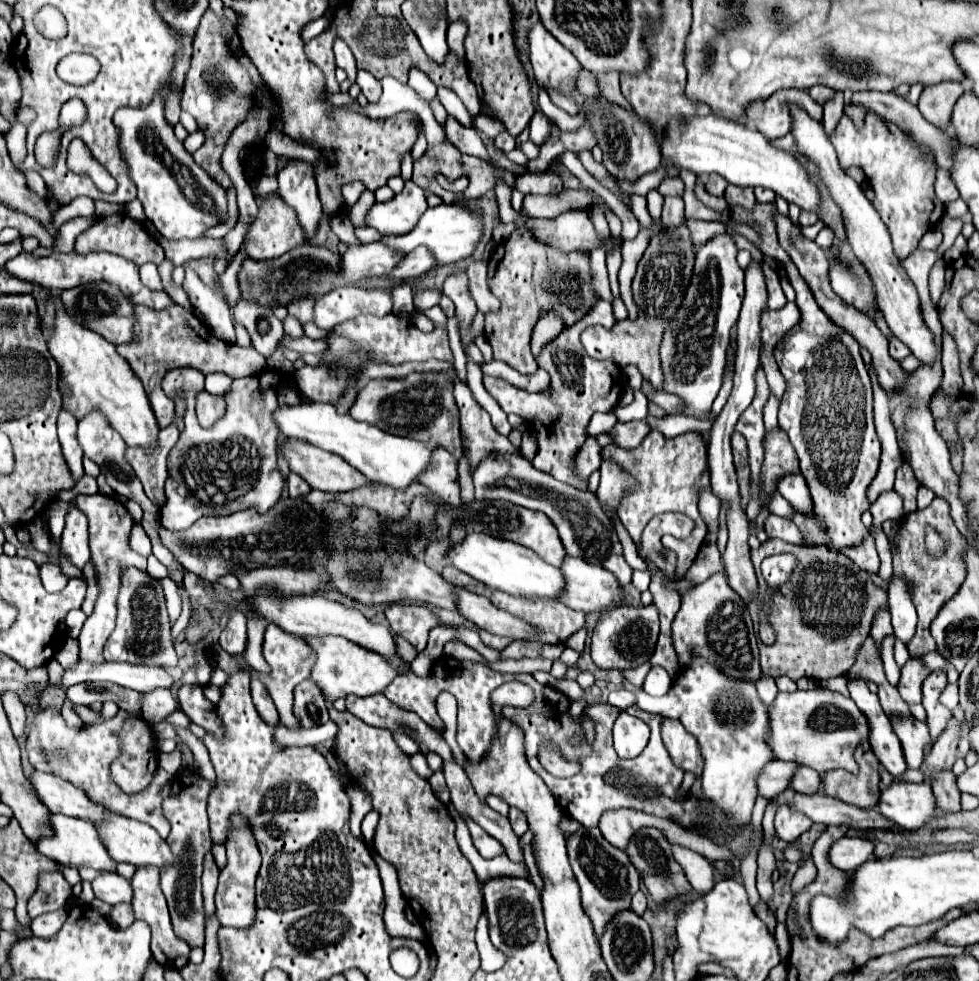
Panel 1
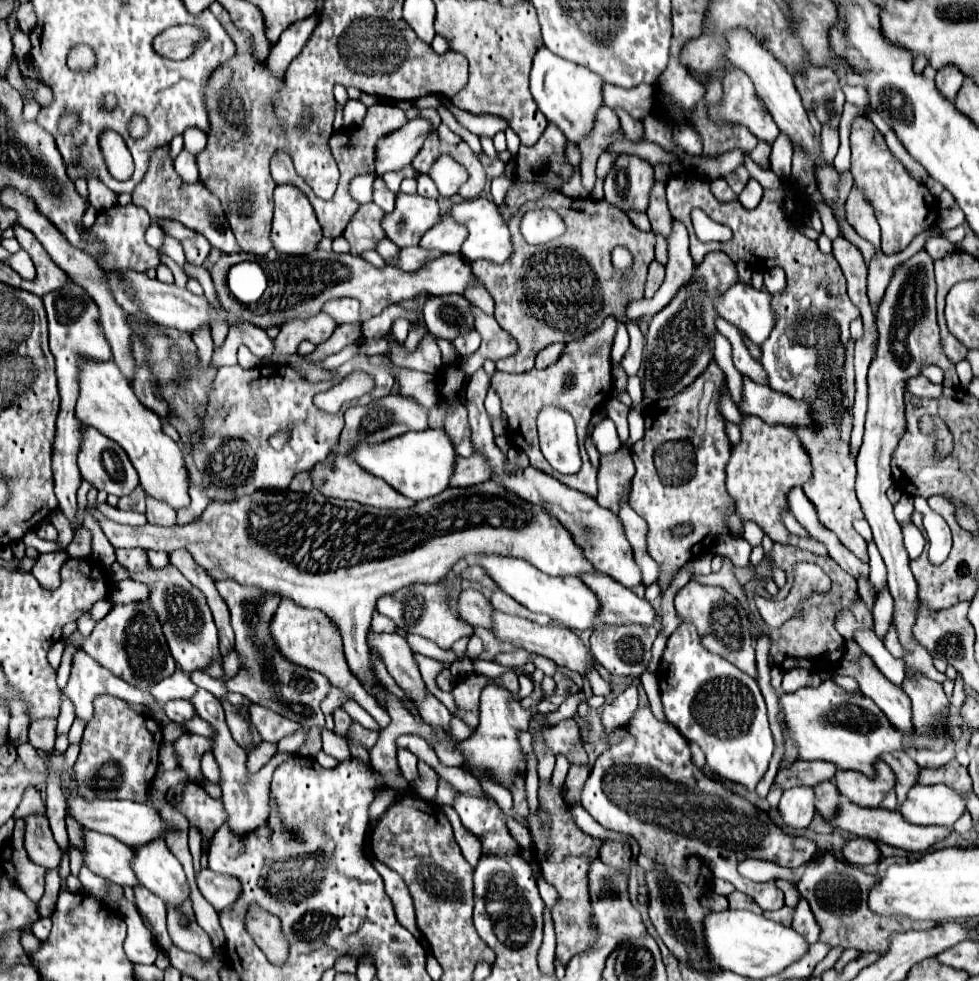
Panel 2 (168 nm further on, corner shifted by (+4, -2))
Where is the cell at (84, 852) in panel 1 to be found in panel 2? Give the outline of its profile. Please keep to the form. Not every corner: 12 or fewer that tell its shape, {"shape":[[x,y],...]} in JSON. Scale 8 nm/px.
{"shape":[[85,830],[83,864],[119,886],[139,886],[135,850]]}

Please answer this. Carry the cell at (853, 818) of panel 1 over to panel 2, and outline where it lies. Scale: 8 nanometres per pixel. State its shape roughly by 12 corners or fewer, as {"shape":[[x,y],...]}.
{"shape":[[841,798],[833,828],[907,852],[949,836],[943,826],[909,824],[897,810]]}

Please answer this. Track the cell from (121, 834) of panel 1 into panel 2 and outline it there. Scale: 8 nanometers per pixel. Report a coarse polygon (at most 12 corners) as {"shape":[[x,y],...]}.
{"shape":[[163,840],[135,848],[133,872],[179,908],[191,894]]}

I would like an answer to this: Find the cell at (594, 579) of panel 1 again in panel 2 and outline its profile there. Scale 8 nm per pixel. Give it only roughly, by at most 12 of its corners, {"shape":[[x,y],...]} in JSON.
{"shape":[[601,572],[581,580],[601,602],[605,624],[657,622],[655,608]]}

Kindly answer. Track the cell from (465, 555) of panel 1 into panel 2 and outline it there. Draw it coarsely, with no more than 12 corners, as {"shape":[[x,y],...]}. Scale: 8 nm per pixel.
{"shape":[[479,556],[497,586],[531,612],[593,628],[599,600],[577,576],[519,558]]}

